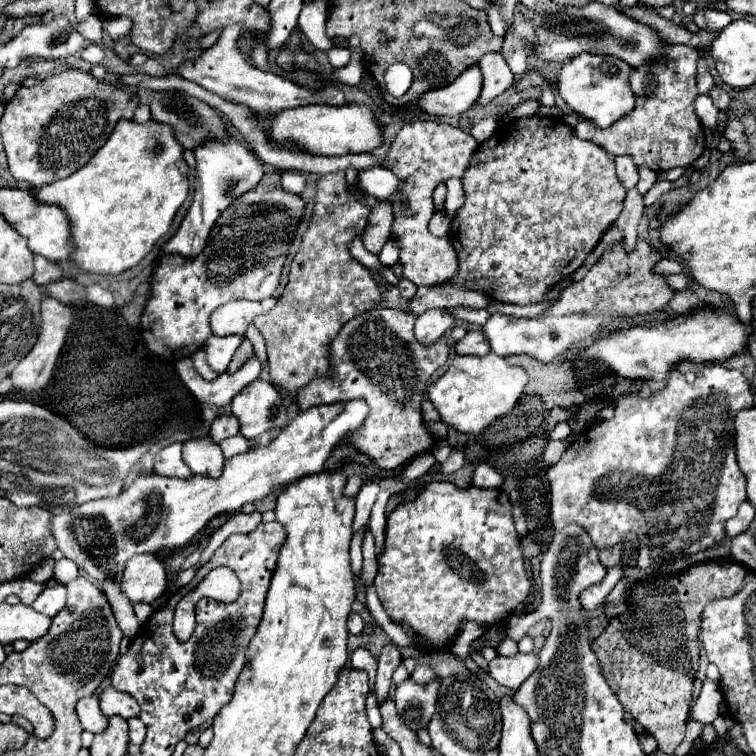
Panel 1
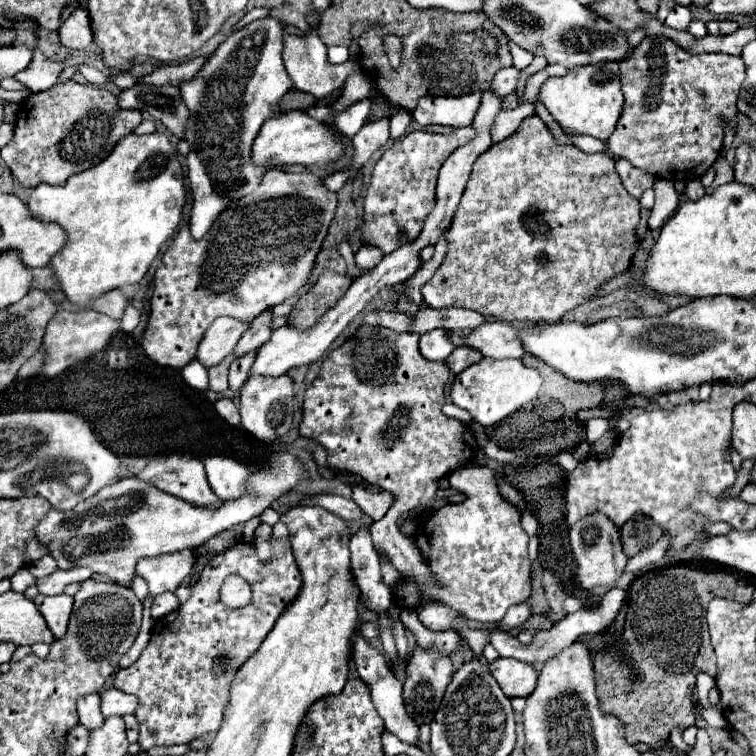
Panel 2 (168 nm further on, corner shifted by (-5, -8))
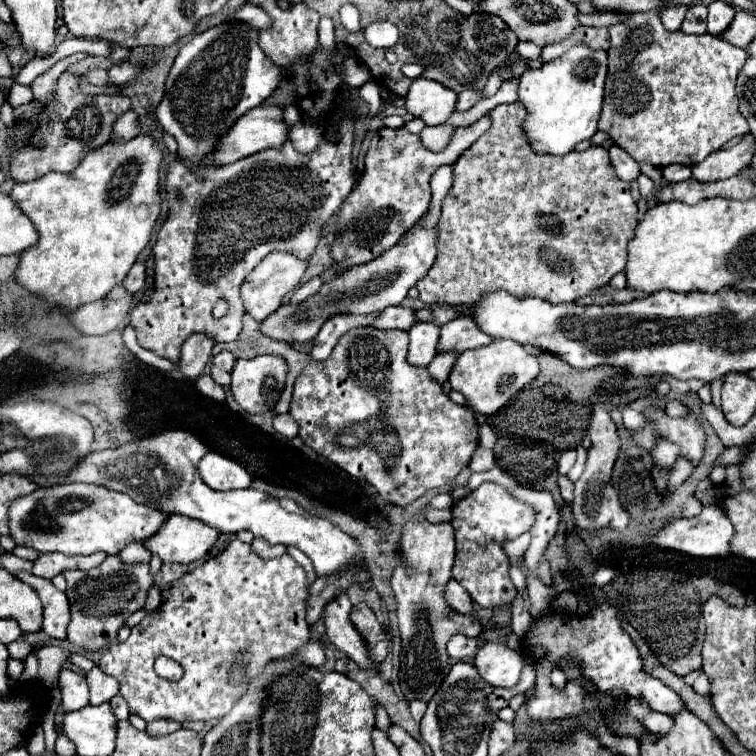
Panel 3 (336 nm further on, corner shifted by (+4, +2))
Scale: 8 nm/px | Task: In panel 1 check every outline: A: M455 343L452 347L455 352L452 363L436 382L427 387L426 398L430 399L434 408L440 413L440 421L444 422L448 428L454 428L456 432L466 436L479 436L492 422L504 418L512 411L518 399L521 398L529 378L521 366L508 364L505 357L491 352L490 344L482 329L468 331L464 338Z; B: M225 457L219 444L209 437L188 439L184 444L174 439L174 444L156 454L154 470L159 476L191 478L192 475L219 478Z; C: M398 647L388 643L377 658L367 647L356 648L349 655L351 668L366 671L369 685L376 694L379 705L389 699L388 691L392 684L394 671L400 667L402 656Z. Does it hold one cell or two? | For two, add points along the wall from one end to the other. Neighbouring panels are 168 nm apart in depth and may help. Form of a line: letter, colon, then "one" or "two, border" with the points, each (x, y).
A: two, border (490, 351), (481, 356), (471, 354), (455, 355)
B: two, border (182, 444), (180, 450), (181, 460), (193, 474)
C: two, border (377, 658), (375, 674), (374, 689)

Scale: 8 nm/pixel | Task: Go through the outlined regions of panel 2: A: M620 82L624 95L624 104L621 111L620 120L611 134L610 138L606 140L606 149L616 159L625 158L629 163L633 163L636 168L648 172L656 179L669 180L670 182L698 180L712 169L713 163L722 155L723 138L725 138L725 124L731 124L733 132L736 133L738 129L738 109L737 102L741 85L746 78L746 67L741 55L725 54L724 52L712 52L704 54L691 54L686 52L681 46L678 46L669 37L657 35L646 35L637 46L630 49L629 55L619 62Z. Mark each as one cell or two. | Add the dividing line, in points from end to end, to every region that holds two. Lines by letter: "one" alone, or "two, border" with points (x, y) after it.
A: one

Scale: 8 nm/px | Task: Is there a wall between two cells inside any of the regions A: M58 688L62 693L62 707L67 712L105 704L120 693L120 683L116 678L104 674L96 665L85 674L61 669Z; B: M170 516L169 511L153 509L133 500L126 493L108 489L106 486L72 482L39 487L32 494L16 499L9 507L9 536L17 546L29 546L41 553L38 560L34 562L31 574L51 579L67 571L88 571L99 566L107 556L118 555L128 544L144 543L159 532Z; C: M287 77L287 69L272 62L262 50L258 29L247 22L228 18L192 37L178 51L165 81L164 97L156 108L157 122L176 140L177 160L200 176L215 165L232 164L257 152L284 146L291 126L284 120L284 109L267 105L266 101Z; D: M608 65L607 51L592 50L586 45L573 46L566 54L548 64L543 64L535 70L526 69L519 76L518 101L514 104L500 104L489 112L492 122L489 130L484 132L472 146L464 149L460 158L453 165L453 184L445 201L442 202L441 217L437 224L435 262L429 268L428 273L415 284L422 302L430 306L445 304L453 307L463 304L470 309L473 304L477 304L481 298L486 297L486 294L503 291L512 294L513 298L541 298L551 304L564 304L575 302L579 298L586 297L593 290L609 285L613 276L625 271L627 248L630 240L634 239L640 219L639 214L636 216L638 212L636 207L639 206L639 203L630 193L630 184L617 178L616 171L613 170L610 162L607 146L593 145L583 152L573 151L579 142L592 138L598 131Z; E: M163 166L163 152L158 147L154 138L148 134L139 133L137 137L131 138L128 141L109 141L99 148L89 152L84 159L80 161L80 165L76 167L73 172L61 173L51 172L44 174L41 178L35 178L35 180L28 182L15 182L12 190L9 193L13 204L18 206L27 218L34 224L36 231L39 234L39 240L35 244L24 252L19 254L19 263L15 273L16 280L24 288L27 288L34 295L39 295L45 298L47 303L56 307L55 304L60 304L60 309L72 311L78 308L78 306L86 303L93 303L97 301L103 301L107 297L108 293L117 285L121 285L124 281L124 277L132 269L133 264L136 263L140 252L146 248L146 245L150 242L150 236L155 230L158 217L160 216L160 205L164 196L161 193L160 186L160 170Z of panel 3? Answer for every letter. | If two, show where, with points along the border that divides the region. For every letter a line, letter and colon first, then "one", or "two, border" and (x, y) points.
A: two, border (84, 674), (88, 686), (89, 704)
B: two, border (41, 554), (44, 552), (60, 552), (67, 555), (87, 555), (101, 551), (107, 555)
C: two, border (265, 104), (263, 103), (249, 109), (219, 140), (212, 155), (212, 161), (215, 164)
D: two, border (519, 100), (528, 113), (522, 124), (523, 130), (536, 152), (563, 154), (572, 151)
E: one

